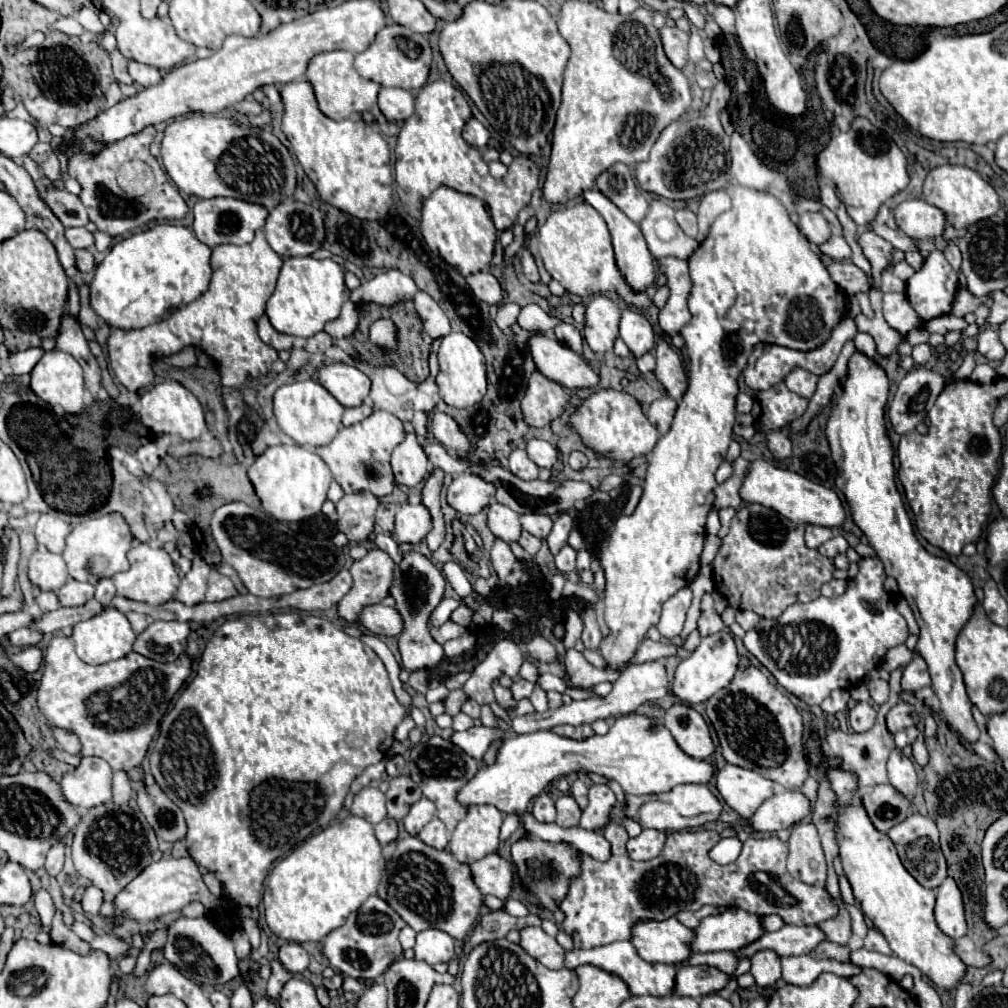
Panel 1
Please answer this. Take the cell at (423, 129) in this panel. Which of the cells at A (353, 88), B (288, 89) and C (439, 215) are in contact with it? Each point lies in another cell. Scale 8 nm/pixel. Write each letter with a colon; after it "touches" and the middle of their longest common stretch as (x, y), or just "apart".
A: apart
B: touches (393, 174)
C: touches (462, 193)

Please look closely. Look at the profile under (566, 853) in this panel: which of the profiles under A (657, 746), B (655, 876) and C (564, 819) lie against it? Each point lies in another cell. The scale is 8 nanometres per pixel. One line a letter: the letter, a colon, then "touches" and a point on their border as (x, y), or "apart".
A: touches (556, 842)
B: touches (571, 879)
C: apart

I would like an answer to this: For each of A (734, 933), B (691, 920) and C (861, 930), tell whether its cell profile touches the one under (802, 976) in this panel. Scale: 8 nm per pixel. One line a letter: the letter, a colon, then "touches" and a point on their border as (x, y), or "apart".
A: apart
B: apart
C: apart

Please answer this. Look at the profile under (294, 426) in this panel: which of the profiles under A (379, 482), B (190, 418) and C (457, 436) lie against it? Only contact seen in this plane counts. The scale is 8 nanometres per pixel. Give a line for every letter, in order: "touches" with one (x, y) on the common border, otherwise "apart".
A: touches (330, 442)
B: apart
C: apart

